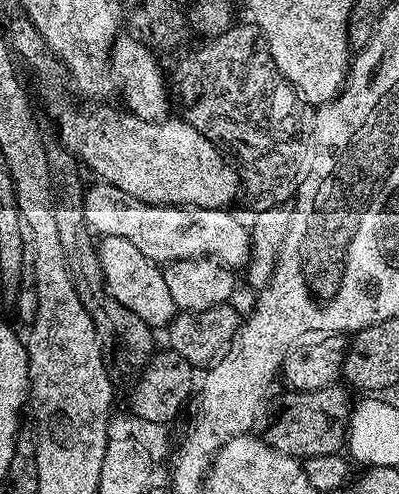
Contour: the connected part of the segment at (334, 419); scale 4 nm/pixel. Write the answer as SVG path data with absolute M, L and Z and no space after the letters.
M337 383L319 391L285 391L273 405L263 440L275 451L298 459L338 452L347 439L347 422L351 412L348 392L348 388Z

